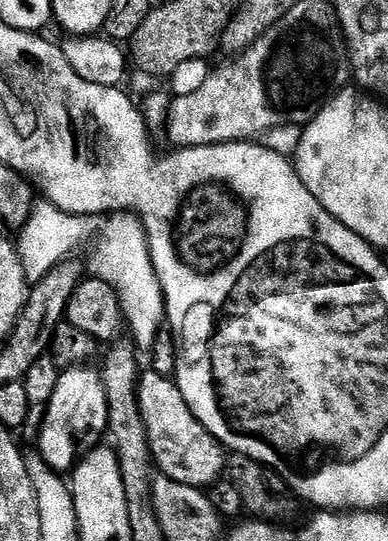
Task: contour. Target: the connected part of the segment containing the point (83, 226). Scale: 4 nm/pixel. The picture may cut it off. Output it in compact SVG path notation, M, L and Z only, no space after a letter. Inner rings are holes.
M42 199L34 207L34 214L30 217L30 222L26 225L25 237L17 240L18 260L20 266L25 271L27 284L35 285L56 266L58 256L68 257L75 251L86 246L90 241L92 247L90 259L88 258L89 274L109 286L113 287L120 303L120 309L124 312L125 322L128 324L129 334L134 334L134 339L142 347L150 347L158 339L158 330L164 327L166 319L166 306L163 303L163 290L161 276L154 265L153 255L150 247L144 247L142 237L132 237L130 239L130 223L134 223L138 215L134 212L113 212L107 217L101 215L70 215L62 211L49 200Z

